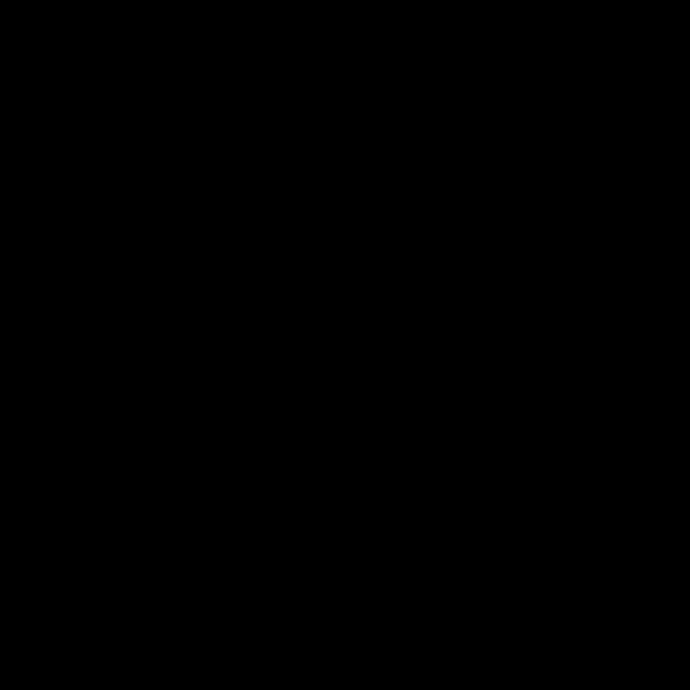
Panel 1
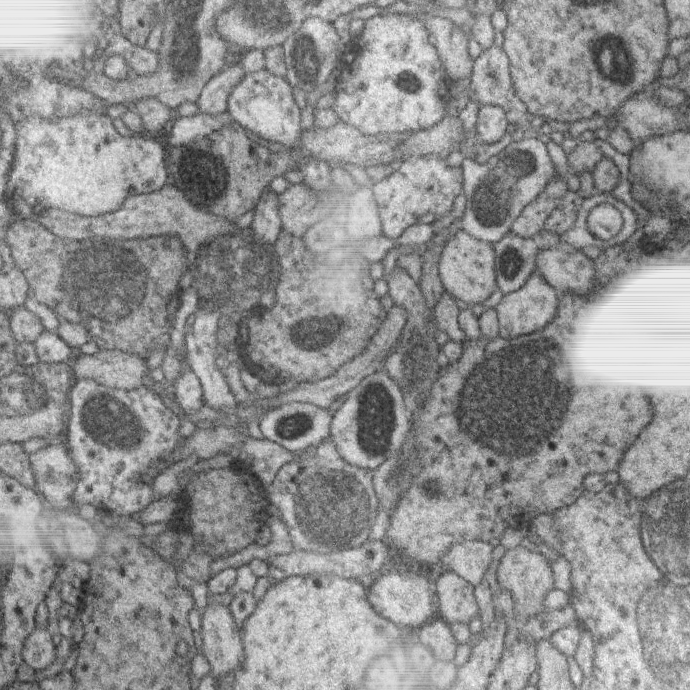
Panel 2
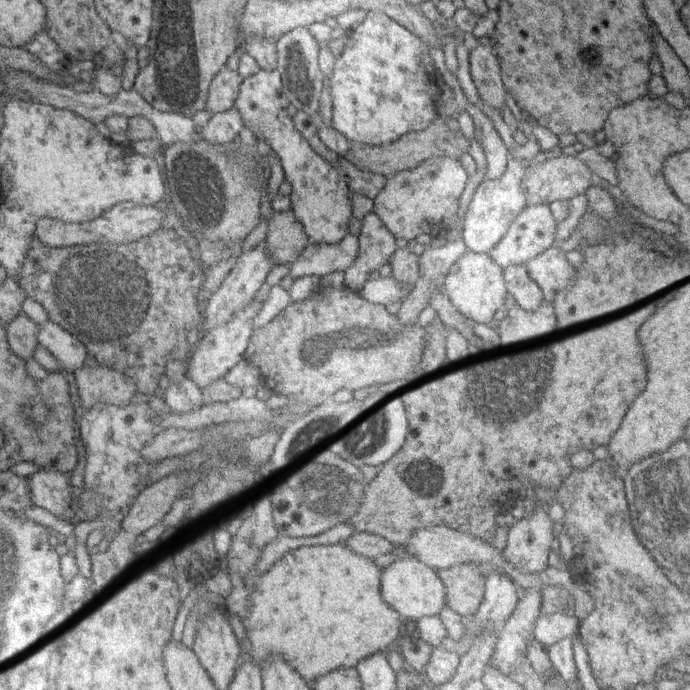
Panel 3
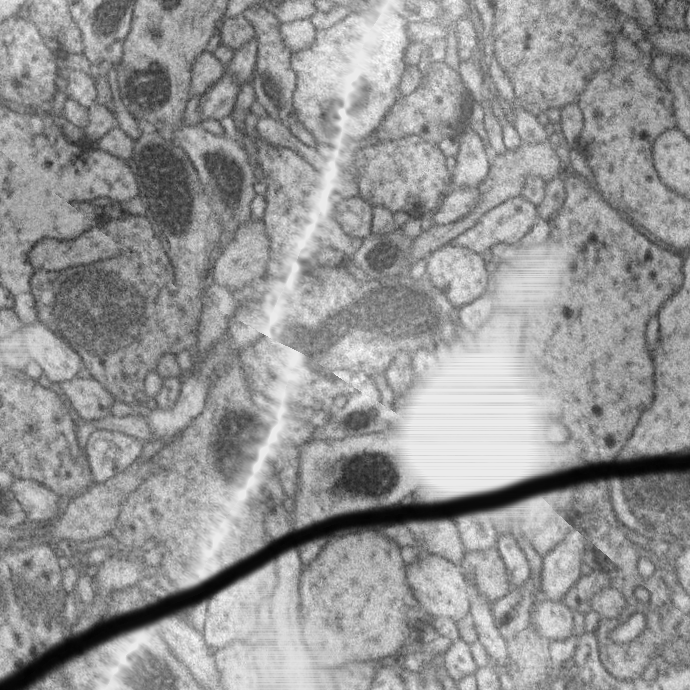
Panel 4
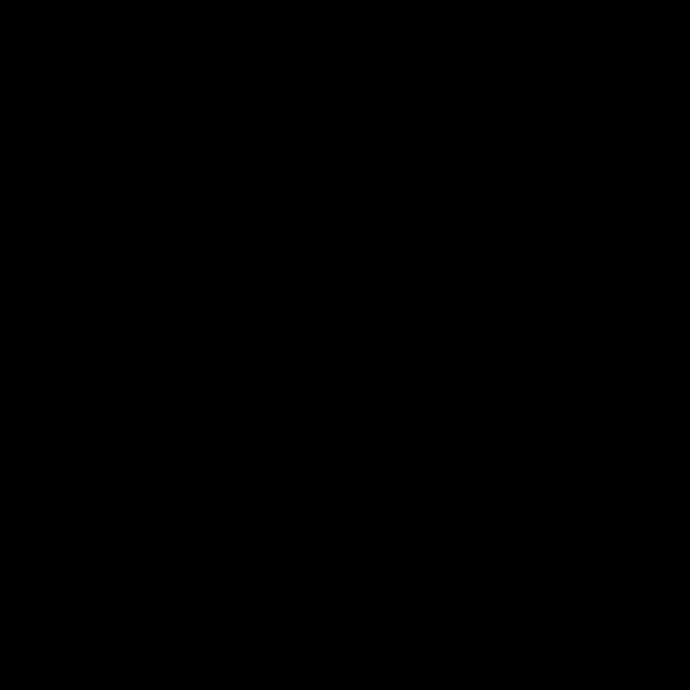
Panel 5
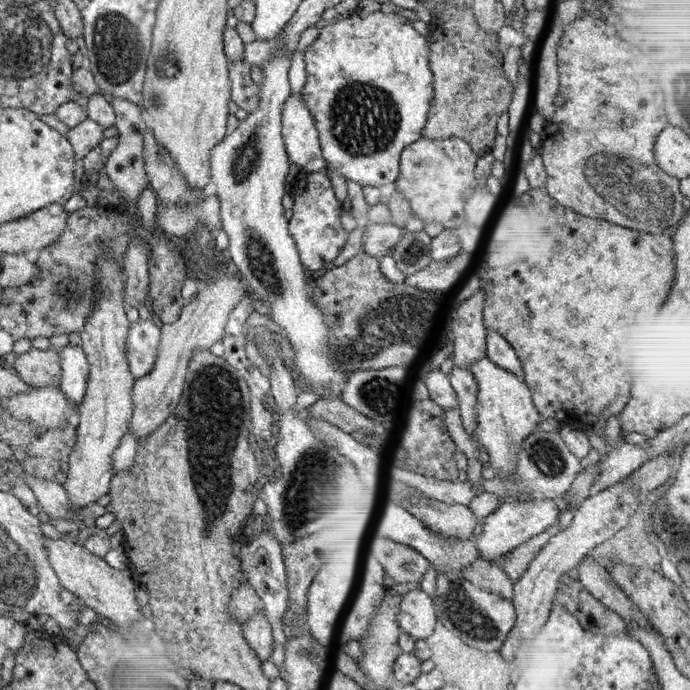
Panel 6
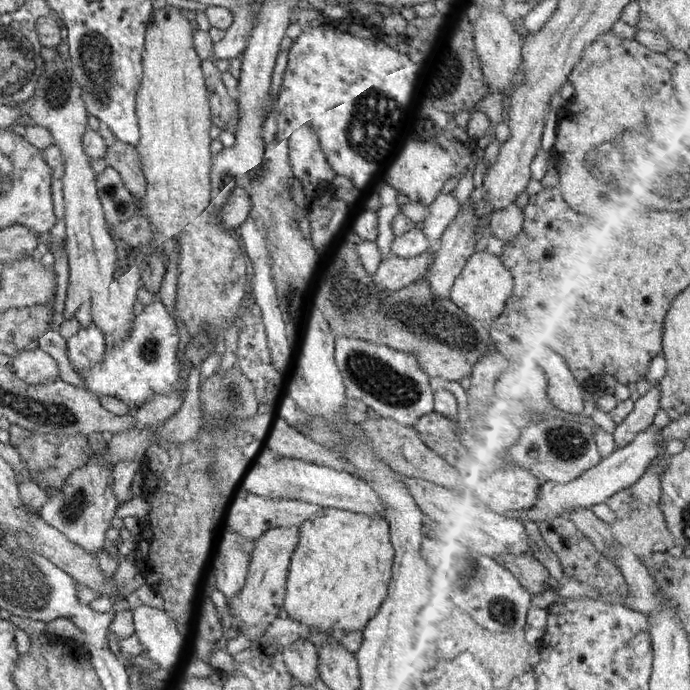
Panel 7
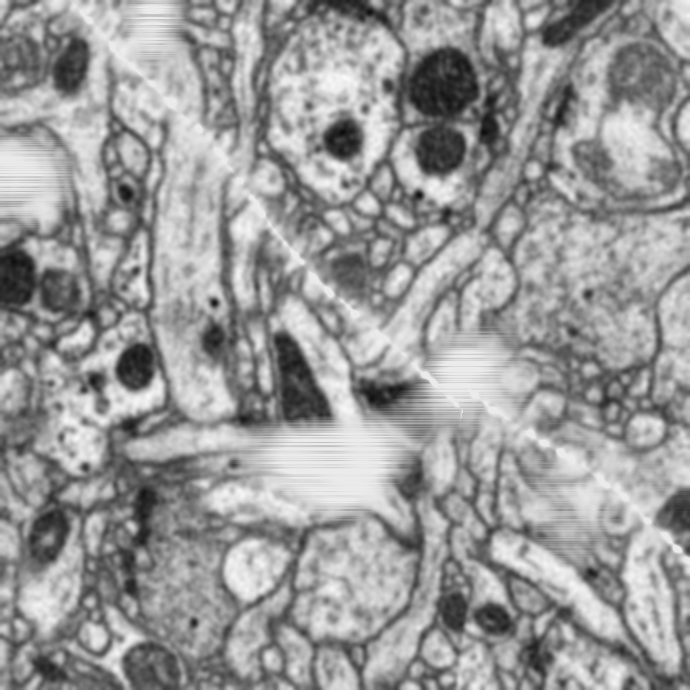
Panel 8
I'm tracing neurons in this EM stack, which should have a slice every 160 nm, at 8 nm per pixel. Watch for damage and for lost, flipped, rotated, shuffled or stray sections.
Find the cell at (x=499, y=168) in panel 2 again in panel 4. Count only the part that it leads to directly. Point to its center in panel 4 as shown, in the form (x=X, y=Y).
(x=458, y=203)

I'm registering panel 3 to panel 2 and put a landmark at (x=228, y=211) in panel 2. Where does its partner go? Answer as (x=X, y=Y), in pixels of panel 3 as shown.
(x=234, y=222)

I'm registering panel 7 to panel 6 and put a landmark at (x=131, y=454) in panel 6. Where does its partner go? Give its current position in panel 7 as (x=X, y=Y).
(x=143, y=455)

